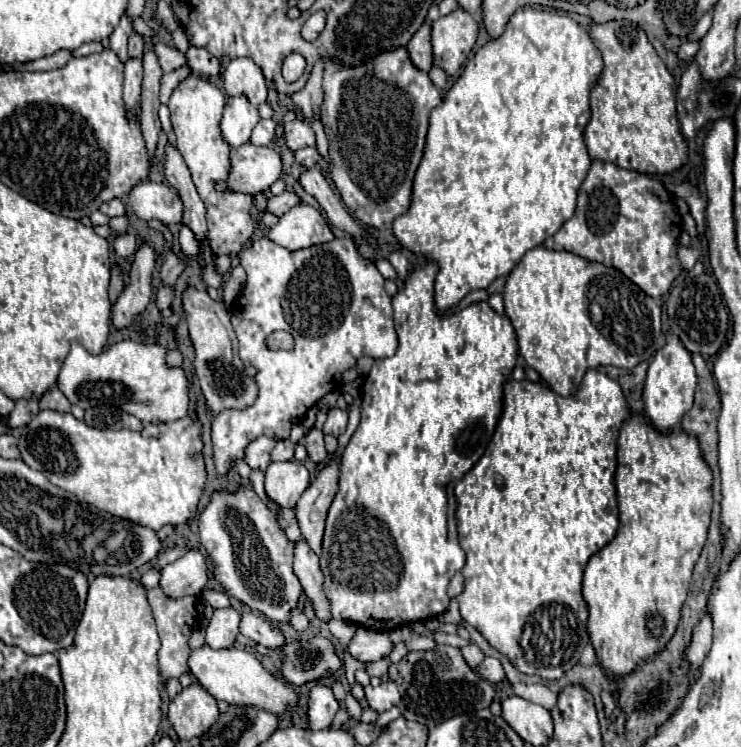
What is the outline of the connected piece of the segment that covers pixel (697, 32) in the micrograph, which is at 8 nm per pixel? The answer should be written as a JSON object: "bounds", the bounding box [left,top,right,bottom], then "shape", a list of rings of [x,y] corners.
{"bounds":[688,13,710,39],"shape":[[[706,13],[698,23],[696,23],[696,27],[694,27],[694,31],[688,35],[688,39],[700,39],[702,35],[706,35],[706,31],[710,29],[710,13]]]}

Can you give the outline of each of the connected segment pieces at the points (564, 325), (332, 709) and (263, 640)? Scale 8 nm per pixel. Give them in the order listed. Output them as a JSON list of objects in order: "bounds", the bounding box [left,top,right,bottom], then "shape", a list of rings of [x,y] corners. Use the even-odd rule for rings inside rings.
[{"bounds":[504,245,662,397],"shape":[[[542,245],[528,251],[506,279],[504,305],[506,315],[516,329],[520,355],[542,375],[550,389],[562,397],[570,397],[580,389],[582,377],[588,369],[600,365],[632,369],[638,363],[652,359],[654,351],[662,345],[660,305],[618,269],[590,263],[568,251],[550,251]]]},{"bounds":[308,683,338,729],"shape":[[[316,683],[310,691],[310,699],[308,699],[308,723],[314,729],[326,729],[330,727],[330,723],[334,721],[336,713],[338,713],[338,701],[332,693],[330,687]]]},{"bounds":[240,613,286,649],"shape":[[[242,613],[242,623],[240,623],[240,633],[254,639],[256,643],[268,647],[268,649],[280,649],[286,643],[284,633],[280,627],[276,627],[272,621],[268,621],[260,613]]]}]

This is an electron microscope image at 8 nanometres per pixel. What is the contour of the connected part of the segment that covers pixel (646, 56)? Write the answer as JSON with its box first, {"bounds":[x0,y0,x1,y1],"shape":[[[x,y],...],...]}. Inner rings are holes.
{"bounds":[584,21,688,175],"shape":[[[608,21],[594,25],[590,35],[604,59],[602,77],[590,93],[592,117],[584,131],[590,157],[646,175],[666,175],[680,169],[688,161],[688,145],[678,127],[678,87],[644,29],[630,21]]]}

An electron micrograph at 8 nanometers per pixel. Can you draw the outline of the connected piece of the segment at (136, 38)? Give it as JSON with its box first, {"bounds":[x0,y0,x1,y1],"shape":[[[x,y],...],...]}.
{"bounds":[128,31,144,57],"shape":[[[132,31],[130,39],[128,39],[128,55],[130,57],[142,57],[142,53],[144,53],[144,39],[142,39],[142,35]]]}

